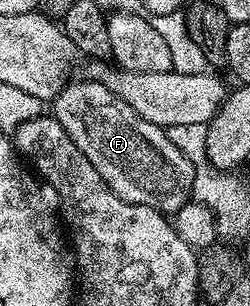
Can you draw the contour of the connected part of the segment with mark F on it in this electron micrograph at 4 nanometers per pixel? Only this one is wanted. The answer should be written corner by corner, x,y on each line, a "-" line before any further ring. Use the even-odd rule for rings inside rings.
84,79
84,81
75,81
64,84
63,90
53,99
53,115
61,123
61,127
65,127
65,131
69,135
69,139
73,139
73,143
77,143
77,147
89,159
89,163
93,163
93,167
97,167
97,171
101,175
101,179
105,179
105,183
115,192
121,199
125,199
129,203
137,203
138,205
148,205
159,210
164,215
174,215
184,204
189,201
187,192
191,189
191,180
195,177
195,169
192,158
187,157
177,147
173,145
172,140
167,138
167,130
161,125
149,123
149,119
141,119
141,115
137,115
137,111
133,111
133,107
129,107
120,97
115,97
113,91
109,91
109,87
105,87
100,81

